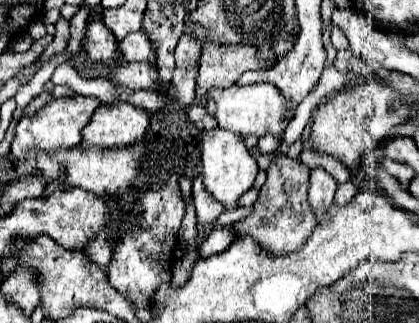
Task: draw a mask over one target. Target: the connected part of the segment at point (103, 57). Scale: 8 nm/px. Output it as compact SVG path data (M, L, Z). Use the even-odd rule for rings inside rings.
M97 18L87 24L87 32L85 32L85 38L81 44L83 44L83 52L87 54L87 58L91 58L95 62L111 64L119 56L115 36Z

